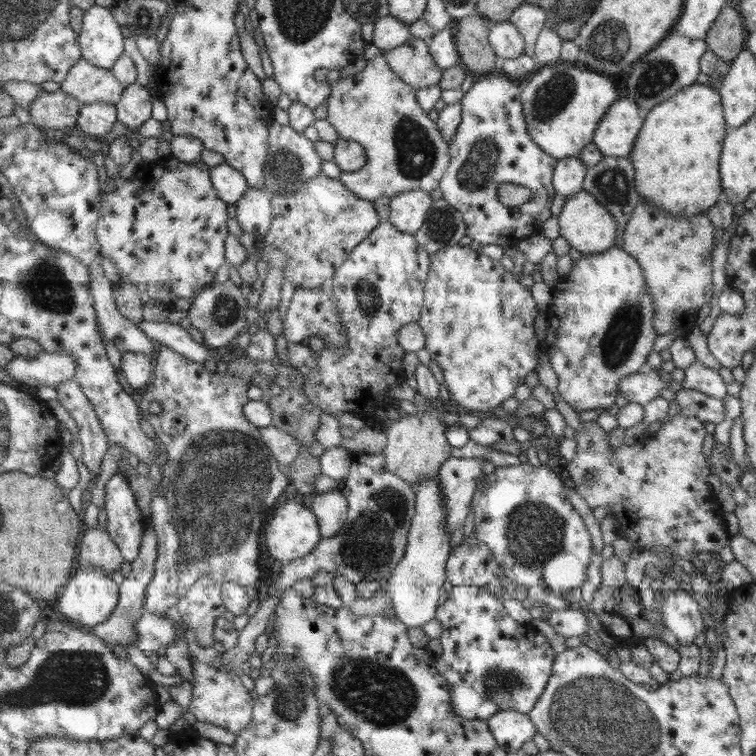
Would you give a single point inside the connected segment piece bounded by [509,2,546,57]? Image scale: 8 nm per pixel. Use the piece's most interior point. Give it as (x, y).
(530, 19)

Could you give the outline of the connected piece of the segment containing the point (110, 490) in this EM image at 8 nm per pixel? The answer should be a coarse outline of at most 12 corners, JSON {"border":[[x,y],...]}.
{"border":[[124,475],[105,486],[107,527],[123,559],[139,553],[144,517]]}

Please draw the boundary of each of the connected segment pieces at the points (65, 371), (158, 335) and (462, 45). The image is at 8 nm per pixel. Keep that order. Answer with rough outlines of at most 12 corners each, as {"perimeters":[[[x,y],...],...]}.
{"perimeters":[[[42,351],[15,355],[6,372],[28,386],[53,386],[75,376],[74,357]],[[168,320],[137,325],[153,342],[198,364],[210,356],[188,331]],[[486,16],[458,20],[460,63],[478,77],[499,61]]]}

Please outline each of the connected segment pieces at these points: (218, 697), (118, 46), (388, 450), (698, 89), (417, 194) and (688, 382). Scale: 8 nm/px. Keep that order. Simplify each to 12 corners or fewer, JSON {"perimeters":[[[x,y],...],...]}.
{"perimeters":[[[216,664],[192,666],[198,721],[235,735],[254,701],[240,678]],[[95,4],[77,38],[82,59],[111,69],[124,54],[126,30]],[[444,412],[385,430],[386,468],[414,488],[451,457]],[[692,83],[645,114],[640,198],[674,218],[717,204],[728,127]],[[414,190],[390,200],[389,221],[400,232],[416,234],[431,194]],[[700,362],[685,368],[682,386],[723,398],[726,383]]]}

